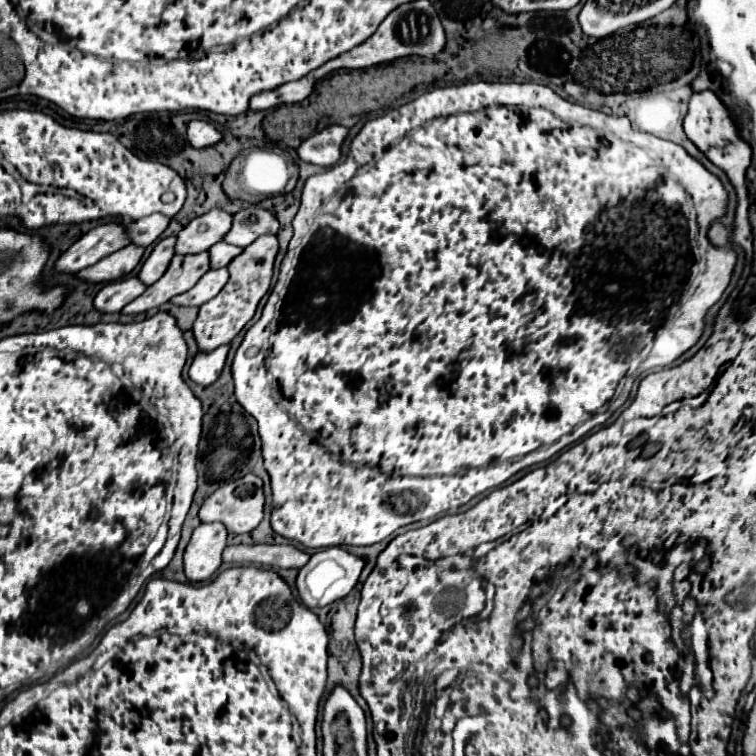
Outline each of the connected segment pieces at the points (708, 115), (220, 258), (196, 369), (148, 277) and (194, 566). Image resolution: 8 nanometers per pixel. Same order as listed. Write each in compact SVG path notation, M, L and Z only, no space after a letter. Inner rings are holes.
M699 91L693 93L689 101L689 113L685 117L683 129L687 137L697 145L697 149L719 169L723 169L733 183L737 196L737 207L735 212L735 229L733 235L729 235L723 227L723 223L713 223L709 229L709 239L713 245L727 245L727 239L733 237L735 244L743 248L747 261L750 261L753 255L753 234L749 222L749 192L746 185L746 170L751 164L752 149L741 137L737 135L737 127L731 119L729 109L723 105L723 101L713 93L713 91Z
M225 241L213 245L209 249L209 255L211 255L211 269L221 269L221 267L227 267L243 249L241 247L235 247L235 245L229 245Z
M229 345L217 347L213 351L197 351L193 363L189 367L189 379L199 385L211 385L219 379L225 359L227 359Z
M165 237L155 245L153 253L149 255L149 259L143 263L143 267L139 271L139 279L145 285L151 285L153 281L161 279L161 275L167 271L169 263L175 255L175 243L177 243L177 237Z
M201 523L185 549L185 575L189 581L207 581L221 565L221 553L227 545L223 523Z

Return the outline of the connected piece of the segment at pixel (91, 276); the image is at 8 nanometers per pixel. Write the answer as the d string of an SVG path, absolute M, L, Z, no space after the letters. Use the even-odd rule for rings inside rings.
M127 245L125 249L97 261L95 265L91 267L85 267L79 277L85 279L85 281L91 281L91 283L109 283L109 281L117 281L125 275L129 275L137 263L141 261L145 253L145 247L137 247L137 245Z

